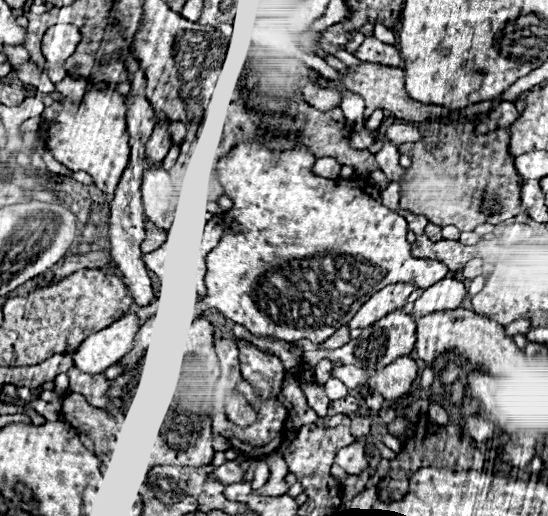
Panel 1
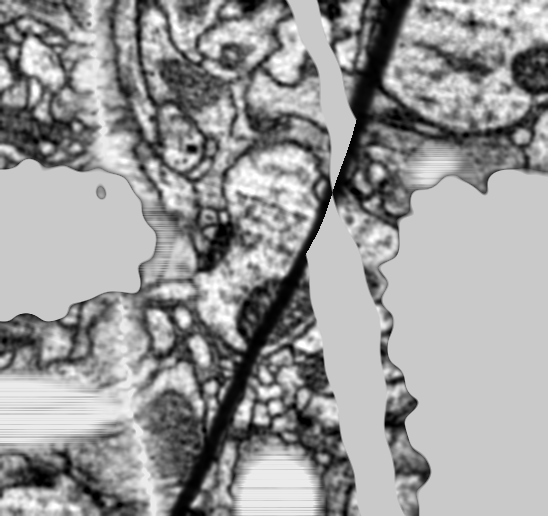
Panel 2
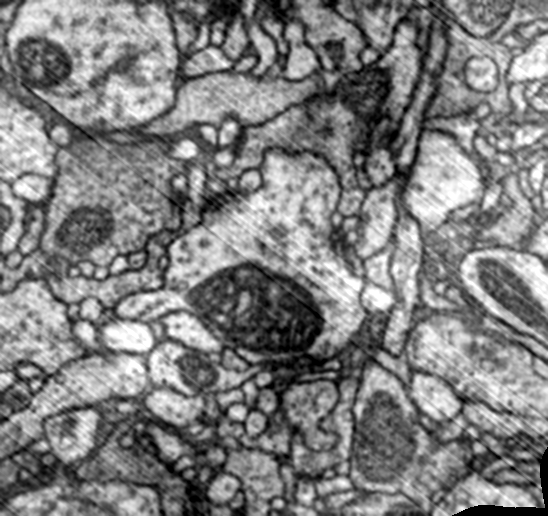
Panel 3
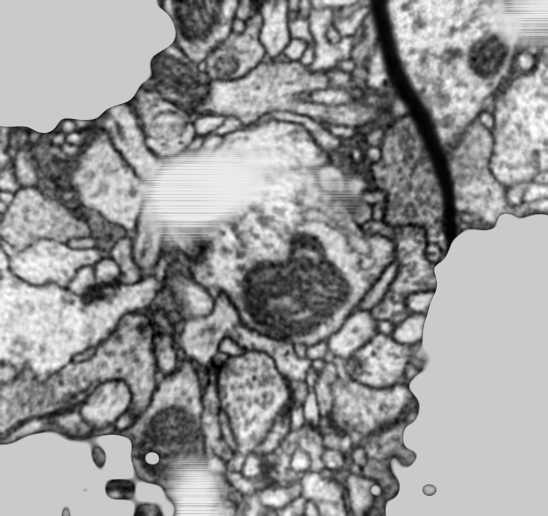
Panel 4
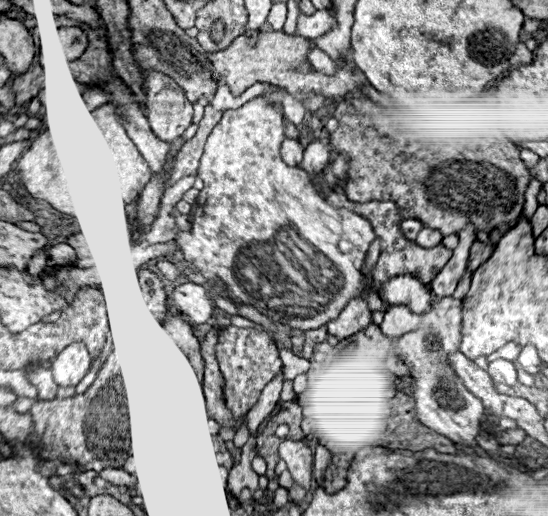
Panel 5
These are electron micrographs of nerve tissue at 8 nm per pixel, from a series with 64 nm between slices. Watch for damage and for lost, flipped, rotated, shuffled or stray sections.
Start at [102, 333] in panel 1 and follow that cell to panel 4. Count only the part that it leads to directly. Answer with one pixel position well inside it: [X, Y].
[106, 405]

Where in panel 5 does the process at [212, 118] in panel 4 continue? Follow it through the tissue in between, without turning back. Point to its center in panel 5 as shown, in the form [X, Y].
[199, 106]

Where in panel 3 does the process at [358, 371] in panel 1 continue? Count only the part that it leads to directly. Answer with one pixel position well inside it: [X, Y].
[224, 400]

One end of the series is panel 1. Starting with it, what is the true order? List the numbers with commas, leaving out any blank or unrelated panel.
1, 3, 2, 5, 4

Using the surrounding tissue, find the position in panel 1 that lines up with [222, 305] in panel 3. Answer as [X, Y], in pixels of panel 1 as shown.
[349, 285]

